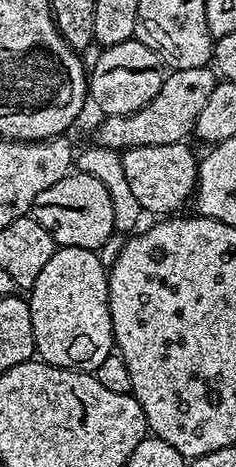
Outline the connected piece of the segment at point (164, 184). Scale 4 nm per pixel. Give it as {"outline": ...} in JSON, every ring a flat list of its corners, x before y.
{"outline":[[188,142,171,145,143,145,129,147,120,152,123,175,127,177,127,185,131,185,131,193,135,201,139,201,142,212,146,216,169,217,185,202,194,198,197,190,198,156,193,156]]}

